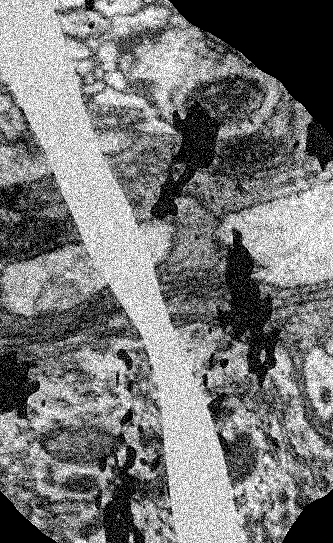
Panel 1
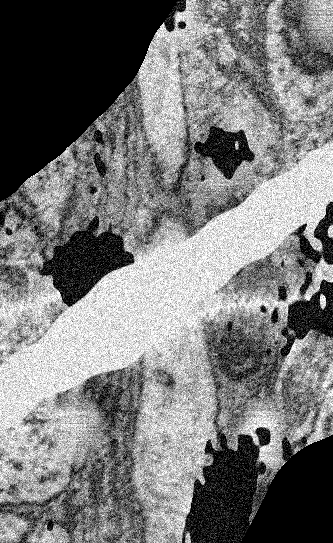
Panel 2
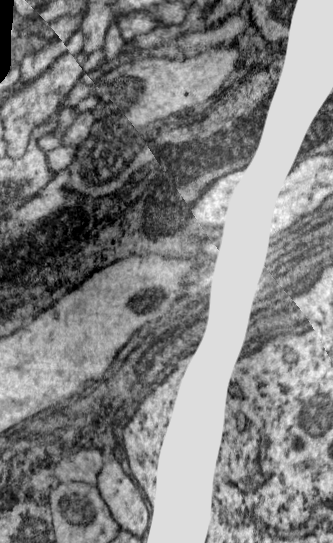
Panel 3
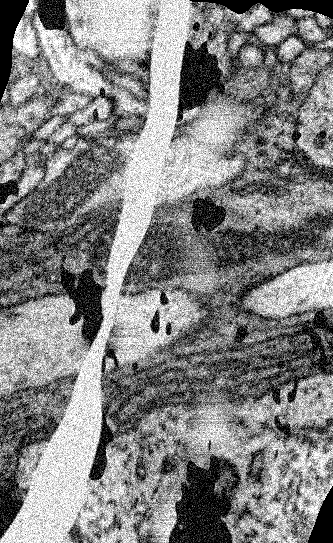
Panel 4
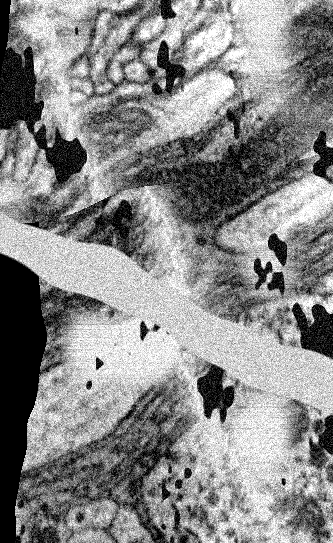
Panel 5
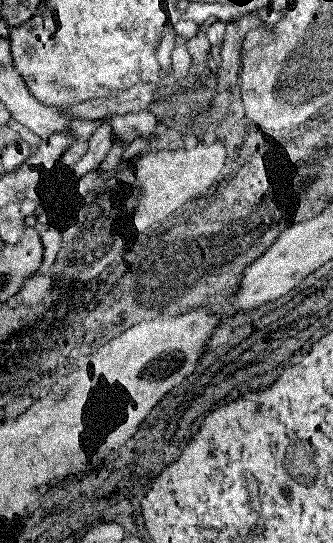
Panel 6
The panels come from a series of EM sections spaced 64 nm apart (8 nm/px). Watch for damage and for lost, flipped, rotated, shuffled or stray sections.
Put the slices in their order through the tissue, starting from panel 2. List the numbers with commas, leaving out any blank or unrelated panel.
2, 4, 6, 3, 5, 1

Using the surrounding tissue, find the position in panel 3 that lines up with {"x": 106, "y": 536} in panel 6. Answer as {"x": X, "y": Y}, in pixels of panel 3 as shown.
{"x": 88, "y": 465}

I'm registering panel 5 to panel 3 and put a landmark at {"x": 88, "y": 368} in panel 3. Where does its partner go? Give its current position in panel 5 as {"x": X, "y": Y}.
{"x": 110, "y": 416}

